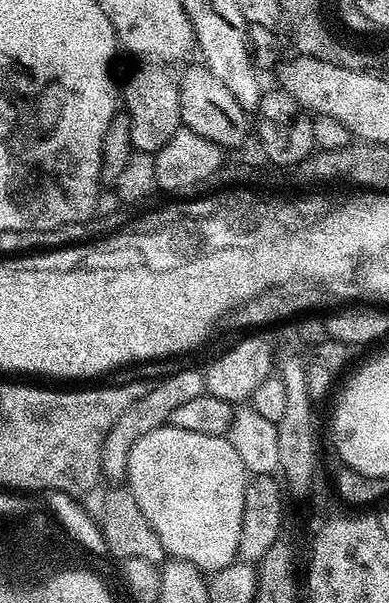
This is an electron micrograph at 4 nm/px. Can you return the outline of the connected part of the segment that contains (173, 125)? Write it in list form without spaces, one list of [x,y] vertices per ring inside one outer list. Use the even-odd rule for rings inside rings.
[[[148,66],[138,69],[122,88],[122,102],[130,116],[130,145],[143,154],[157,154],[176,132],[183,129],[180,116],[180,80],[168,68]]]

